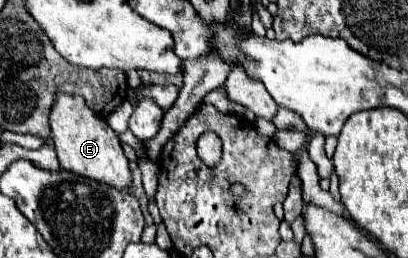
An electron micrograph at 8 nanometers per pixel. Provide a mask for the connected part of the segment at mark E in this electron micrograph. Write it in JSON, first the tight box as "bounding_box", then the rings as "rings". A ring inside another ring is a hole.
{"bounding_box":[49,93,131,189],"rings":[[[67,93],[55,95],[55,103],[49,115],[49,125],[51,125],[51,141],[63,169],[83,177],[93,177],[101,183],[107,183],[119,189],[129,187],[131,183],[129,161],[123,155],[117,133],[107,125],[103,117],[95,115],[85,105],[85,99],[81,95],[67,95]]]}

